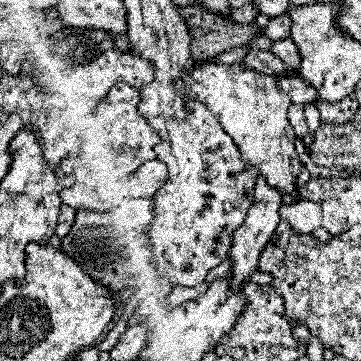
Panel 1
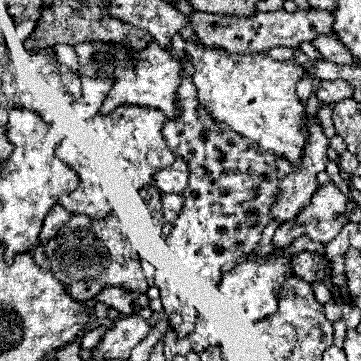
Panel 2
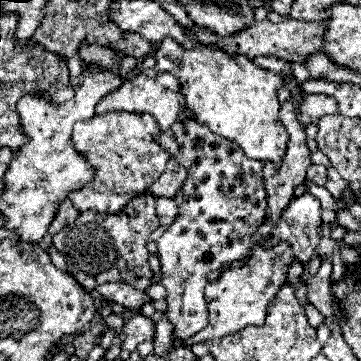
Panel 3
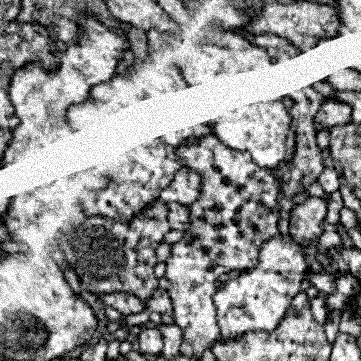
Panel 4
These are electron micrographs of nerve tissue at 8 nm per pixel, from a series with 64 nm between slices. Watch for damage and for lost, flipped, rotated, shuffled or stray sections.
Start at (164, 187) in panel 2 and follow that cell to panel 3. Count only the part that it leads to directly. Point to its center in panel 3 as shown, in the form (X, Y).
(168, 186)

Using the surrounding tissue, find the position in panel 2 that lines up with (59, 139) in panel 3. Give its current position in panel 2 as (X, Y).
(50, 145)

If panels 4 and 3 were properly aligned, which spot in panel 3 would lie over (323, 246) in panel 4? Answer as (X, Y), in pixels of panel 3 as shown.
(314, 239)

